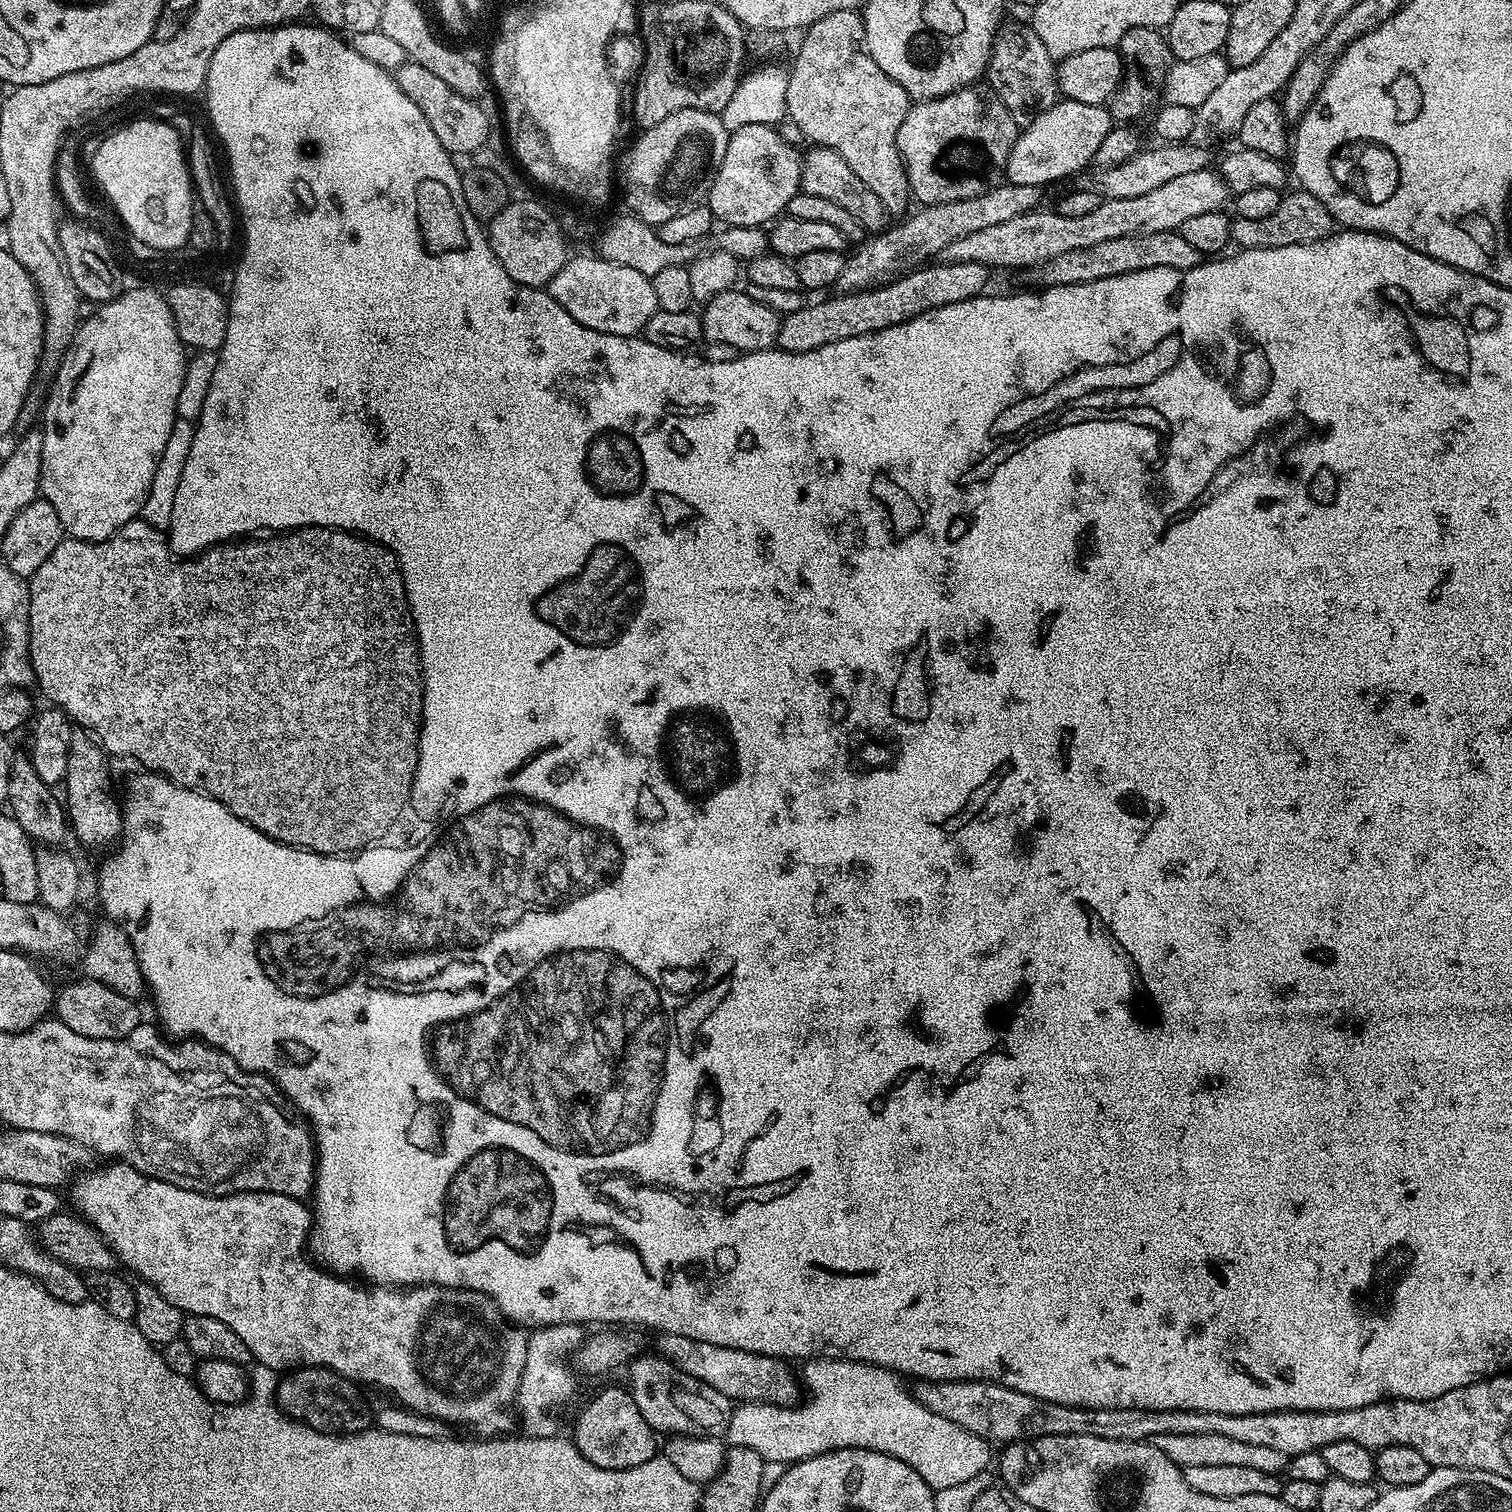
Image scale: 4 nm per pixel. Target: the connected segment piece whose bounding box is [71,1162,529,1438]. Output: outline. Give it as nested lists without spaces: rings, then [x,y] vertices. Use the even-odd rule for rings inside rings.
[[[123,1162],[105,1164],[108,1164],[105,1168],[96,1168],[85,1176],[80,1174],[75,1177],[71,1185],[71,1207],[108,1243],[117,1261],[121,1265],[125,1264],[130,1271],[137,1272],[143,1283],[153,1284],[158,1294],[166,1298],[166,1302],[178,1306],[181,1312],[189,1316],[218,1318],[218,1322],[226,1322],[226,1326],[230,1326],[230,1330],[234,1330],[234,1334],[238,1334],[238,1338],[246,1342],[256,1364],[264,1364],[267,1368],[277,1370],[328,1368],[357,1385],[369,1384],[372,1388],[381,1388],[382,1391],[389,1392],[394,1399],[401,1400],[406,1407],[413,1408],[420,1416],[433,1416],[444,1424],[469,1424],[470,1427],[476,1428],[475,1435],[480,1438],[496,1438],[513,1431],[512,1412],[514,1416],[516,1391],[520,1385],[522,1370],[526,1366],[529,1333],[506,1319],[500,1313],[500,1308],[486,1294],[469,1288],[447,1288],[441,1284],[404,1286],[397,1290],[392,1286],[369,1286],[364,1282],[353,1282],[339,1274],[333,1275],[328,1269],[320,1267],[315,1259],[310,1258],[306,1249],[310,1244],[314,1216],[304,1200],[273,1192],[235,1192],[233,1196],[213,1196],[207,1192],[195,1192],[182,1186],[174,1186],[170,1182],[162,1182],[158,1178],[134,1170]]]

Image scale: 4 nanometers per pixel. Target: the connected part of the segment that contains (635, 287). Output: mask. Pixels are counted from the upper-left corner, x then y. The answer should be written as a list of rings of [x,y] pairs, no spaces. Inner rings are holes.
[[[591,255],[569,258],[547,284],[548,295],[570,314],[570,318],[582,322],[582,326],[590,330],[615,336],[640,336],[646,322],[658,311],[651,279],[638,274],[638,270],[630,270],[630,266],[618,266],[600,259],[599,255]]]

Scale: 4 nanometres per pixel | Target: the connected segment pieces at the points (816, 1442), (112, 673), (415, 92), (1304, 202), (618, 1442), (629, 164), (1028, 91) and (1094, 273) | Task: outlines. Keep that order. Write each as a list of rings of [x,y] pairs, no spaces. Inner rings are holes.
[[[813,1358],[803,1368],[802,1384],[806,1389],[806,1399],[803,1402],[795,1406],[744,1402],[733,1407],[726,1425],[726,1440],[731,1447],[749,1448],[757,1452],[765,1462],[782,1462],[785,1466],[823,1452],[832,1452],[835,1448],[869,1448],[906,1462],[906,1466],[915,1470],[922,1482],[926,1482],[933,1490],[966,1482],[974,1478],[974,1474],[982,1474],[989,1467],[988,1460],[984,1457],[986,1441],[978,1434],[970,1434],[970,1430],[954,1426],[954,1422],[942,1418],[942,1414],[934,1414],[934,1410],[928,1410],[892,1369],[864,1364],[861,1360],[827,1358]]]
[[[137,518],[137,519],[134,519],[134,520],[131,520],[131,521],[130,521],[130,522],[126,522],[126,526],[122,526],[122,527],[121,527],[121,528],[120,528],[120,529],[119,529],[119,530],[118,530],[118,531],[117,531],[117,532],[115,532],[115,534],[113,534],[113,535],[112,535],[112,536],[111,536],[111,537],[110,537],[110,538],[106,538],[106,539],[105,539],[105,540],[74,540],[74,539],[71,539],[71,538],[64,538],[64,539],[61,539],[61,541],[60,541],[60,544],[59,544],[59,546],[58,546],[58,547],[57,547],[57,548],[56,548],[56,549],[55,549],[55,550],[54,550],[54,554],[50,554],[50,558],[46,558],[46,562],[42,562],[42,566],[38,566],[38,570],[37,570],[37,571],[36,571],[36,572],[35,572],[35,573],[34,573],[34,574],[33,574],[33,576],[31,576],[31,577],[30,577],[30,583],[31,583],[31,586],[32,586],[32,637],[31,637],[31,638],[30,638],[30,646],[29,646],[29,647],[28,647],[28,658],[29,658],[29,660],[31,660],[31,662],[32,662],[32,665],[33,665],[33,666],[34,666],[34,670],[35,670],[35,671],[36,671],[36,682],[37,682],[37,685],[38,685],[38,688],[39,688],[39,691],[41,691],[41,690],[42,690],[42,691],[44,691],[44,692],[45,692],[45,694],[46,694],[46,695],[48,695],[48,696],[49,696],[49,698],[50,698],[50,699],[52,699],[52,700],[49,700],[49,701],[51,701],[51,703],[52,703],[52,704],[53,704],[53,705],[55,705],[55,707],[58,707],[58,708],[63,708],[63,709],[64,709],[64,712],[65,712],[65,714],[67,714],[67,715],[68,715],[68,716],[69,716],[69,718],[71,718],[71,719],[72,719],[72,720],[73,720],[73,721],[75,721],[75,723],[76,723],[76,724],[77,724],[77,725],[79,725],[79,727],[80,727],[80,728],[81,728],[81,729],[84,729],[84,730],[87,730],[87,731],[88,731],[88,732],[89,732],[89,733],[92,733],[92,734],[94,734],[94,735],[95,735],[95,737],[96,737],[96,739],[97,739],[97,740],[99,740],[99,741],[100,741],[100,746],[101,746],[101,748],[103,748],[103,749],[104,749],[104,751],[105,751],[105,752],[107,752],[107,753],[109,753],[109,754],[111,754],[111,755],[112,755],[112,756],[113,756],[113,757],[116,757],[116,756],[133,756],[133,758],[134,758],[134,759],[136,759],[136,760],[137,760],[137,762],[138,762],[138,763],[140,763],[140,764],[145,764],[145,766],[146,766],[146,767],[148,767],[148,768],[145,768],[145,769],[148,769],[148,770],[151,770],[151,771],[152,771],[152,772],[153,772],[153,773],[156,773],[156,774],[159,774],[159,775],[162,775],[162,776],[166,776],[166,777],[168,777],[168,779],[170,779],[170,780],[173,780],[173,782],[174,782],[174,783],[175,783],[175,784],[180,784],[180,785],[181,785],[181,786],[182,786],[182,787],[184,787],[184,788],[193,788],[193,790],[194,790],[194,791],[196,791],[196,792],[202,792],[202,793],[204,793],[204,795],[205,795],[205,796],[213,796],[213,798],[214,798],[214,799],[216,799],[216,801],[218,801],[218,802],[219,802],[219,803],[220,803],[220,804],[224,804],[224,805],[225,805],[225,806],[226,806],[226,810],[230,810],[230,811],[231,811],[231,812],[233,812],[233,813],[234,813],[234,814],[235,814],[235,816],[237,816],[237,818],[238,818],[238,819],[240,819],[240,820],[245,820],[245,821],[246,821],[246,823],[247,823],[247,824],[249,824],[249,825],[250,825],[250,826],[254,826],[254,827],[255,827],[255,828],[257,828],[257,829],[258,829],[258,831],[260,831],[260,832],[261,832],[261,833],[262,833],[262,834],[266,834],[266,835],[267,835],[267,836],[268,836],[268,837],[269,837],[269,838],[271,838],[271,839],[272,839],[272,840],[276,840],[276,841],[277,841],[277,842],[279,842],[279,843],[280,843],[280,844],[289,844],[289,845],[290,845],[290,846],[291,846],[291,847],[292,847],[292,848],[303,848],[303,849],[304,849],[304,851],[306,851],[306,852],[317,852],[317,853],[318,853],[318,854],[322,854],[322,855],[323,855],[323,856],[339,856],[339,855],[341,855],[341,854],[356,854],[356,853],[359,853],[359,852],[360,852],[360,851],[361,851],[361,850],[365,850],[365,849],[366,849],[366,848],[368,848],[368,847],[369,847],[369,846],[371,846],[371,844],[372,844],[372,843],[374,843],[374,842],[375,842],[375,841],[376,841],[376,840],[378,840],[378,839],[380,839],[380,838],[382,838],[382,836],[383,836],[383,835],[384,835],[384,834],[386,834],[386,832],[387,832],[387,831],[388,831],[388,830],[390,830],[390,828],[391,828],[391,827],[392,827],[392,826],[394,826],[394,825],[395,825],[395,824],[396,824],[396,819],[397,819],[397,818],[398,818],[398,814],[400,814],[400,813],[401,813],[401,811],[402,811],[402,808],[403,808],[403,807],[404,807],[404,806],[406,806],[406,804],[407,804],[407,802],[408,802],[408,799],[409,799],[409,798],[410,798],[410,794],[411,794],[411,786],[412,786],[412,784],[415,784],[415,782],[416,782],[416,767],[417,767],[417,766],[418,766],[418,762],[419,762],[419,761],[420,761],[420,722],[421,722],[421,719],[422,719],[422,717],[423,717],[423,714],[424,714],[424,678],[423,678],[423,675],[422,675],[422,669],[421,669],[421,667],[420,667],[420,646],[419,646],[419,643],[418,643],[418,641],[417,641],[417,639],[416,639],[416,626],[415,626],[415,624],[413,624],[413,623],[412,623],[412,613],[411,613],[411,612],[409,612],[409,610],[408,610],[408,595],[407,595],[407,594],[406,594],[406,590],[405,590],[405,589],[404,589],[404,579],[403,579],[403,578],[402,578],[402,574],[401,574],[401,573],[400,573],[400,561],[399,561],[399,560],[397,560],[397,559],[396,559],[396,556],[395,556],[395,554],[393,554],[393,552],[392,552],[392,551],[390,551],[390,550],[389,550],[389,548],[385,548],[385,547],[384,547],[384,545],[383,545],[383,544],[378,544],[378,543],[376,543],[376,541],[375,541],[375,540],[370,540],[370,539],[367,539],[367,538],[365,538],[365,537],[363,537],[363,536],[361,536],[361,535],[359,535],[359,534],[357,534],[357,533],[354,533],[354,532],[347,532],[347,531],[340,531],[340,530],[338,530],[338,529],[334,529],[334,528],[318,528],[318,527],[311,527],[311,528],[297,528],[297,529],[295,529],[295,530],[293,530],[293,531],[291,531],[291,532],[289,532],[289,533],[287,533],[287,534],[272,534],[272,535],[269,535],[269,536],[268,536],[268,537],[267,537],[267,538],[240,538],[240,539],[237,539],[237,540],[236,540],[236,541],[235,541],[235,542],[225,542],[225,543],[222,543],[222,544],[218,544],[218,545],[216,545],[216,547],[215,547],[215,548],[208,548],[208,549],[207,549],[207,550],[205,550],[205,551],[204,551],[204,552],[202,552],[202,553],[200,553],[200,555],[198,555],[198,556],[193,556],[193,557],[191,557],[191,558],[177,558],[177,557],[176,557],[176,556],[175,556],[175,555],[174,555],[174,553],[173,553],[173,551],[172,551],[172,549],[171,549],[171,548],[169,548],[169,547],[168,547],[168,542],[167,542],[167,539],[166,539],[166,536],[165,536],[165,533],[164,533],[164,532],[163,532],[163,531],[161,531],[161,529],[158,529],[158,528],[152,528],[152,527],[151,527],[151,526],[150,526],[150,525],[149,525],[149,524],[147,524],[147,522],[145,522],[145,521],[144,521],[144,519],[143,519],[143,518]]]
[[[407,62],[394,72],[396,84],[426,114],[426,122],[430,122],[430,130],[438,137],[438,142],[446,146],[446,150],[453,154],[469,152],[475,154],[485,147],[488,140],[488,116],[484,113],[480,100],[471,100],[446,86],[438,74],[426,70],[426,66]]]
[[[1296,190],[1281,195],[1278,210],[1266,218],[1242,218],[1236,216],[1232,220],[1232,244],[1240,250],[1274,250],[1278,246],[1298,246],[1325,240],[1334,232],[1334,221],[1330,210],[1314,198],[1314,194]]]
[[[624,1387],[600,1391],[580,1412],[572,1441],[586,1459],[600,1469],[632,1469],[657,1455],[658,1440],[651,1426],[642,1418],[631,1393]]]
[[[678,110],[678,114],[662,118],[658,126],[650,126],[639,133],[641,136],[629,146],[624,161],[620,160],[618,164],[618,184],[624,187],[624,200],[628,203],[627,211],[631,215],[645,220],[647,224],[659,226],[694,205],[705,203],[710,186],[718,174],[718,166],[722,166],[722,158],[726,158],[730,128],[720,119],[714,112]]]
[[[1001,23],[996,31],[992,53],[988,59],[986,84],[996,93],[1002,106],[1006,106],[1016,125],[1027,126],[1036,116],[1050,110],[1050,106],[1057,102],[1057,61],[1046,50],[1046,46],[1042,46],[1042,38],[1038,38],[1031,23],[1008,23]]]
[[[1179,231],[1163,232],[1162,234],[1138,234],[1126,238],[1110,238],[1107,242],[1098,242],[1098,246],[1086,246],[1086,250],[1070,250],[1070,254],[1062,254],[1045,264],[1037,264],[1031,269],[1030,276],[1037,280],[1037,285],[1051,286],[1054,284],[1081,284],[1094,282],[1098,278],[1114,278],[1118,274],[1130,274],[1138,270],[1151,268],[1173,268],[1174,270],[1190,270],[1201,264],[1202,254],[1182,238]]]

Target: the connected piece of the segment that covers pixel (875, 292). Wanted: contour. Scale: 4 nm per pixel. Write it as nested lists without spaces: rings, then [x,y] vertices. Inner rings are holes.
[[[929,262],[863,292],[836,294],[833,300],[820,300],[817,304],[794,309],[788,317],[785,315],[781,319],[775,347],[781,352],[806,354],[810,350],[830,346],[830,342],[842,342],[842,338],[874,334],[878,330],[904,324],[938,306],[966,302],[981,295],[987,289],[984,287],[988,284],[988,276],[989,269],[978,262]]]

